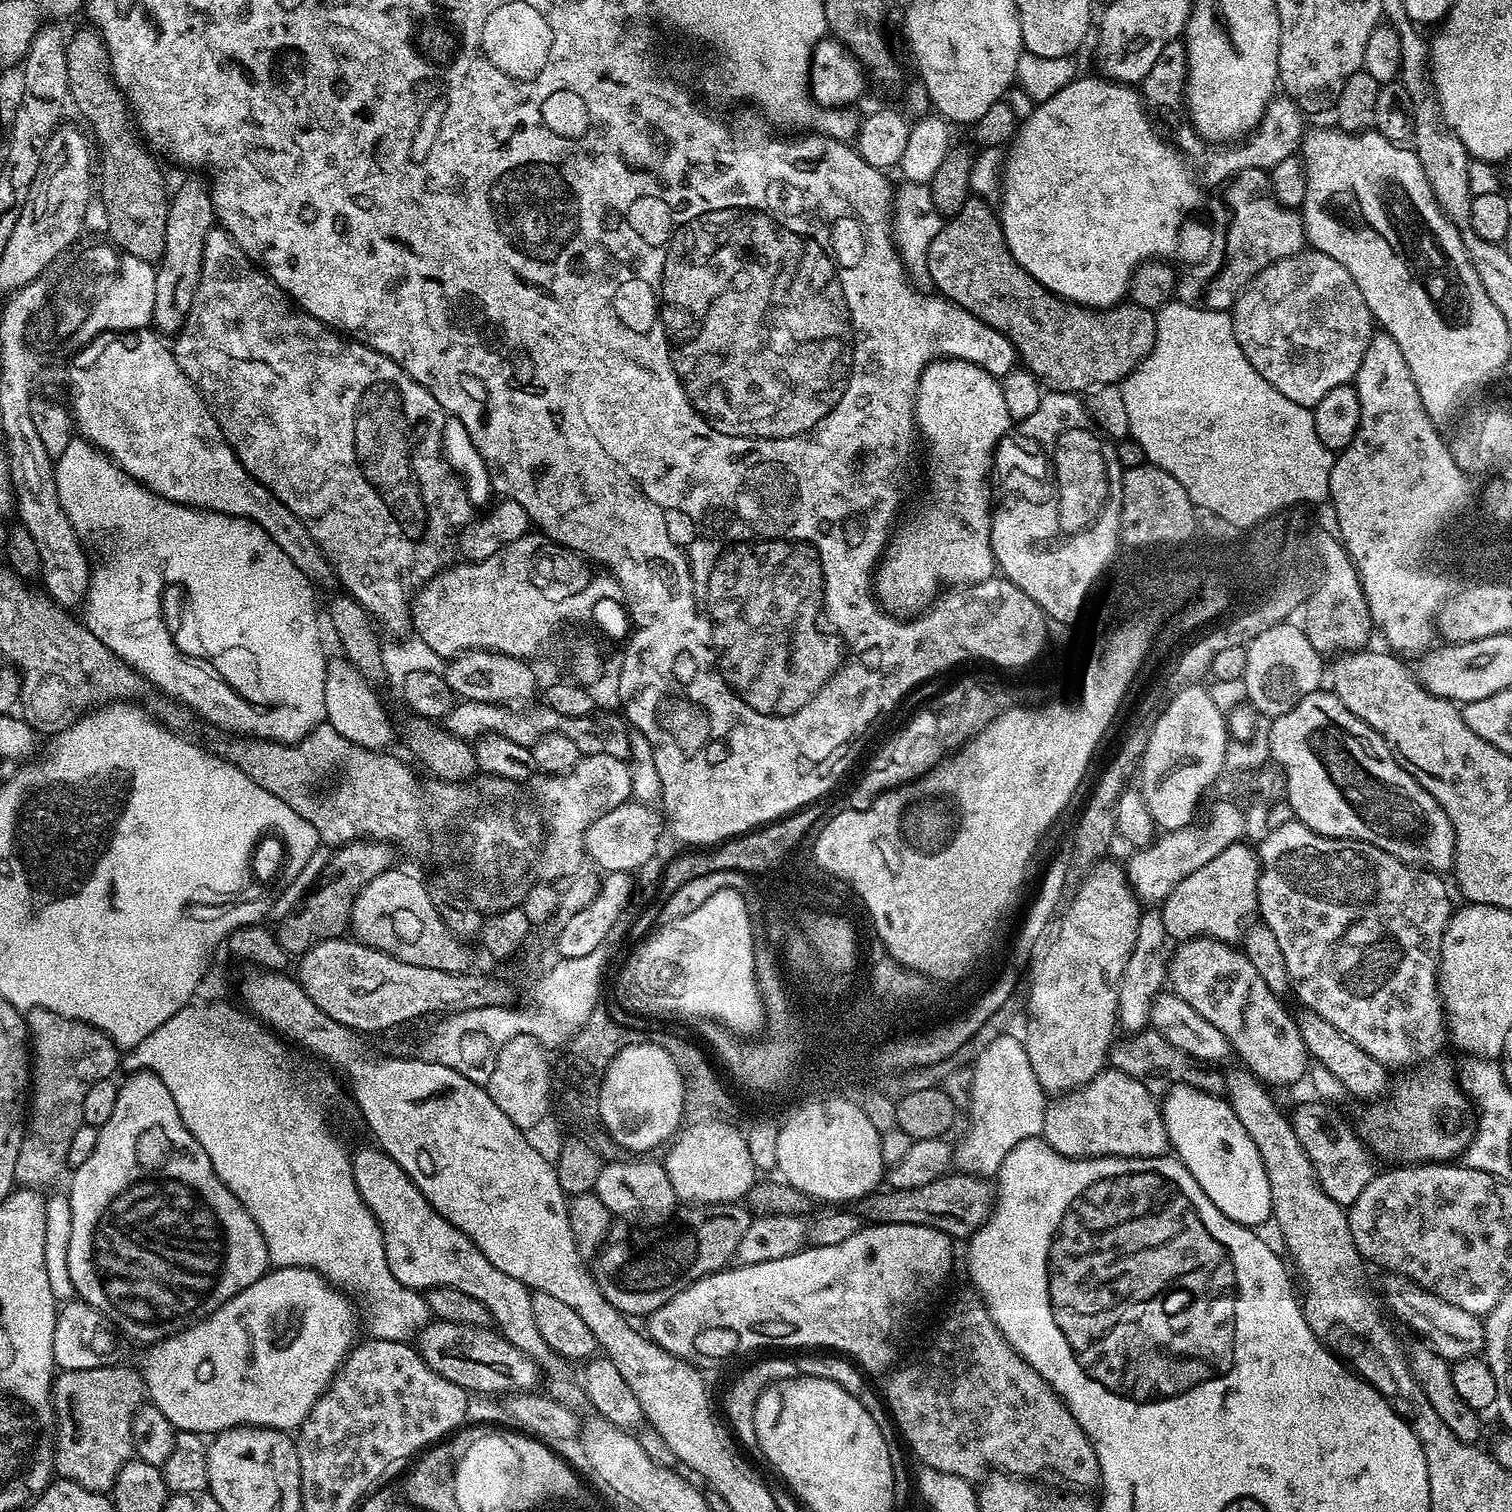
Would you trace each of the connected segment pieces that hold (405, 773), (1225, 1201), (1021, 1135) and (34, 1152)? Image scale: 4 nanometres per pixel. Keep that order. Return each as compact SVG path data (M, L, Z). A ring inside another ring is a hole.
M327 722L296 744L264 748L264 739L261 744L248 744L248 764L256 764L253 781L278 798L290 801L293 810L318 830L320 843L324 846L349 844L351 840L361 838L397 842L421 835L413 765L403 764L396 756L384 755L388 754L371 748L359 748L342 738L342 734L332 736L332 725ZM268 752L276 752L276 760L272 760L272 764L268 764ZM347 760L348 780L342 781L333 792L312 796L312 787L331 768L340 768Z
M1176 1084L1162 1096L1162 1115L1171 1151L1202 1186L1206 1198L1239 1224L1260 1226L1272 1216L1270 1182L1258 1146L1238 1122L1234 1110L1223 1095L1211 1096L1194 1086Z
M1019 1035L994 1037L981 1050L971 1070L972 1096L966 1109L968 1133L961 1138L960 1145L955 1145L954 1164L961 1173L992 1178L1018 1142L1043 1133L1046 1093L1038 1078L1034 1078L1034 1069Z
M45 1008L27 1009L26 1019L30 1037L30 1119L14 1174L17 1185L35 1189L40 1186L36 1184L58 1179L68 1160L70 1164L74 1134L84 1124L82 1101L94 1082L113 1075L122 1056L105 1032L80 1020L71 1020Z

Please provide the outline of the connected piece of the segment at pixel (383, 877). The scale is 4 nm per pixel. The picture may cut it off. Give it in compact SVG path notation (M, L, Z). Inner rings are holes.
M393 866L386 869L354 902L350 932L356 940L378 951L384 951L399 961L463 973L469 969L470 952L465 941L452 934L442 920L430 894L430 889L419 875Z

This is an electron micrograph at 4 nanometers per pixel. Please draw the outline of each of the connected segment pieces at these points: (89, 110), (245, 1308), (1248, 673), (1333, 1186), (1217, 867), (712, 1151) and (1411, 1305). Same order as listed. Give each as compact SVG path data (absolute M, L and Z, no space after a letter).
M91 26L80 28L67 37L66 47L71 103L76 103L77 110L88 119L94 140L96 135L95 143L104 144L104 149L98 152L98 200L104 203L104 212L108 215L111 243L134 258L159 261L166 246L170 192L164 189L164 176L155 160L157 157L142 139L128 100L116 84L108 48L100 33Z
M273 1267L265 1272L262 1278L258 1278L258 1282L254 1282L250 1286L246 1286L246 1290L234 1294L234 1298L230 1298L230 1302L218 1306L218 1310L214 1310L214 1314L210 1314L205 1320L200 1320L184 1329L183 1332L168 1336L165 1340L159 1340L158 1343L151 1345L145 1351L148 1353L141 1358L140 1364L138 1363L138 1371L144 1378L146 1396L151 1407L162 1410L162 1414L166 1414L166 1418L170 1421L172 1427L181 1432L215 1434L225 1432L231 1428L250 1427L277 1428L280 1432L295 1433L306 1422L310 1412L314 1410L318 1398L322 1398L324 1391L331 1386L337 1370L342 1367L344 1359L347 1358L349 1352L357 1343L356 1308L347 1299L351 1300L341 1289L325 1280L313 1268Z
M1287 623L1272 625L1268 630L1262 631L1262 634L1258 634L1246 647L1248 654L1242 679L1246 686L1247 701L1261 717L1275 718L1286 714L1291 708L1298 706L1302 698L1317 691L1323 685L1320 684L1323 680L1325 683L1325 657L1297 626Z
M1319 1098L1311 1099L1290 1112L1292 1129L1294 1134L1298 1134L1298 1142L1302 1142L1302 1146L1314 1166L1314 1174L1318 1178L1322 1190L1326 1190L1326 1194L1330 1194L1330 1198L1334 1198L1334 1202L1338 1202L1342 1206L1351 1206L1358 1198L1358 1194L1362 1194L1362 1190L1366 1190L1366 1186L1376 1175L1377 1161L1368 1145L1364 1143L1359 1131L1353 1125L1351 1128L1332 1109L1335 1107L1331 1103Z
M1248 842L1232 844L1218 858L1210 858L1202 870L1194 870L1182 882L1174 886L1174 890L1162 902L1161 916L1165 923L1165 934L1176 942L1196 940L1199 936L1210 936L1213 940L1221 940L1223 944L1235 945L1243 941L1244 931L1253 923L1258 912L1258 882L1260 881L1260 858L1255 847Z
M725 1120L688 1124L671 1141L671 1146L662 1163L677 1201L685 1205L734 1204L753 1191L758 1169L750 1158L744 1132L737 1125Z
M1395 1274L1385 1277L1383 1303L1390 1312L1392 1310L1391 1315L1396 1315L1416 1338L1435 1350L1443 1360L1455 1362L1483 1353L1484 1321L1481 1317L1470 1314L1458 1306L1450 1306L1450 1302L1430 1294L1430 1290L1418 1286L1410 1278Z

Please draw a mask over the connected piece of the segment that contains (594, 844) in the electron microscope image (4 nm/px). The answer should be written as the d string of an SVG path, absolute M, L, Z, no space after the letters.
M629 802L602 814L586 830L584 851L589 861L593 860L605 873L635 873L653 859L660 844L660 831L666 828L661 813L651 803Z

